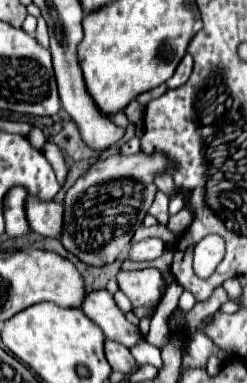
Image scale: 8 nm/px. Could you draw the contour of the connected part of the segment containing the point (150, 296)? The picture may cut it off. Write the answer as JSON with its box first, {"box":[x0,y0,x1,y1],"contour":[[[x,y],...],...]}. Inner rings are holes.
{"box":[117,269,165,307],"contour":[[[157,269],[141,271],[119,271],[117,273],[119,289],[129,297],[133,307],[151,307],[159,301],[165,287],[161,273]]]}

